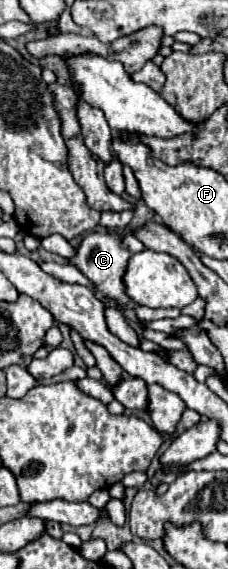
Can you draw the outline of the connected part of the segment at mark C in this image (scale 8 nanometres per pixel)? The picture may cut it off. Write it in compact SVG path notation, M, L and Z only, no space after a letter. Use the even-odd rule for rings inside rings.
M92 232L88 236L84 236L82 244L76 250L76 256L70 260L70 264L74 264L86 278L90 278L96 284L96 298L100 302L104 302L106 306L116 306L116 304L124 304L128 308L134 308L136 304L126 296L124 292L124 282L122 276L126 272L126 262L130 258L130 252L122 246L122 238L118 234L110 234L110 232Z

